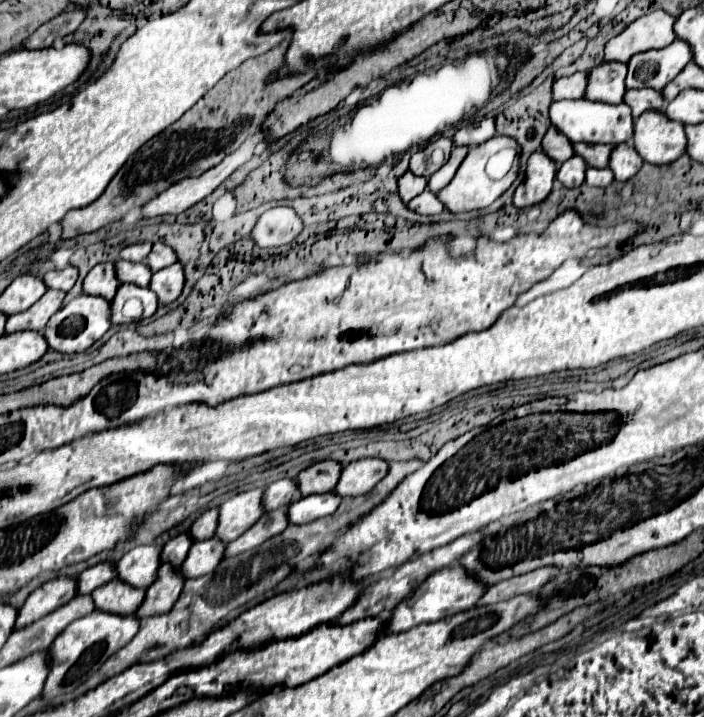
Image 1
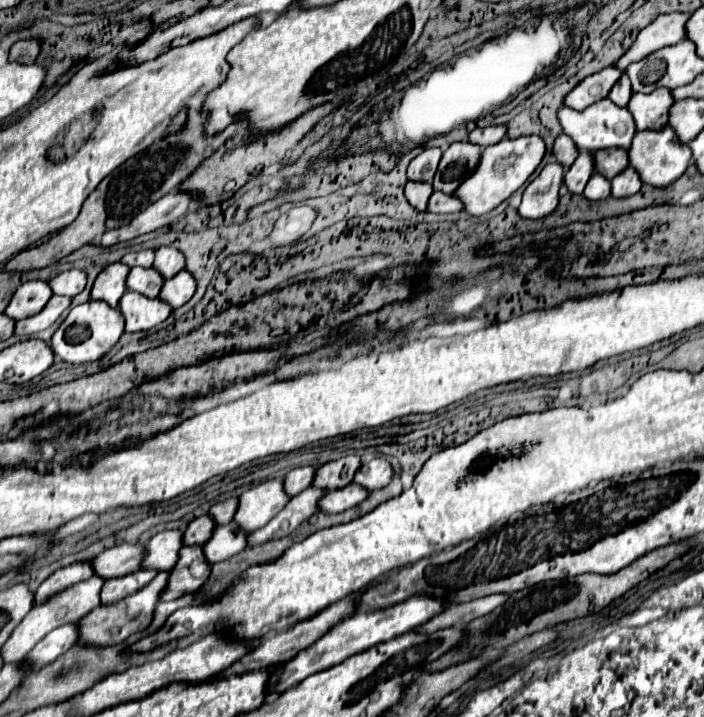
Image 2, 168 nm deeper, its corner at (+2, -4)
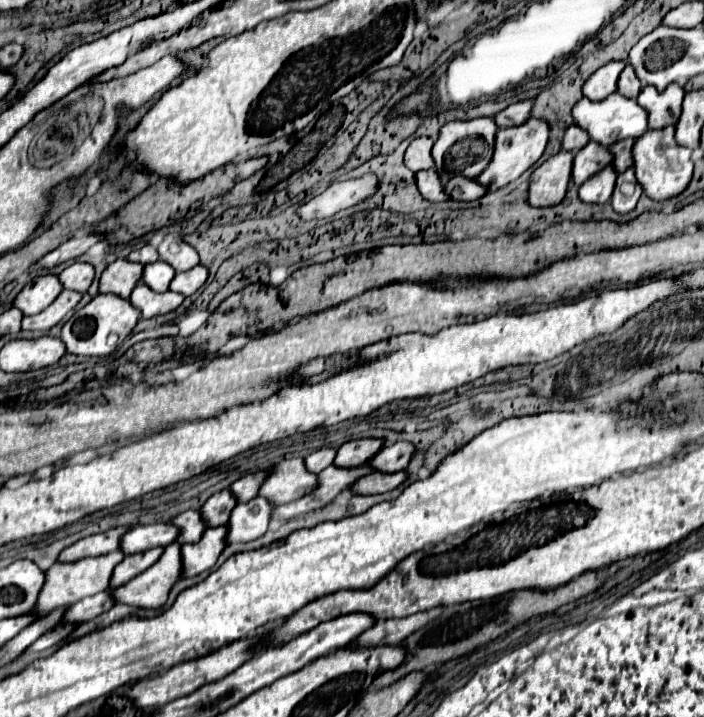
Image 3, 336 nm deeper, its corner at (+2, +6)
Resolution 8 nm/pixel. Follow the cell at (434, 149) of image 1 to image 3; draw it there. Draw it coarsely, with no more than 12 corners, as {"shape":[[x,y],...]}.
{"shape":[[412,140],[406,150],[406,166],[412,172],[434,166],[430,154],[434,140]]}

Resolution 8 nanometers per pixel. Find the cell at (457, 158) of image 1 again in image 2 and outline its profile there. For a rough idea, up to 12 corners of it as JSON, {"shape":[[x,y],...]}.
{"shape":[[454,142],[442,154],[434,190],[454,194],[478,168],[482,148]]}

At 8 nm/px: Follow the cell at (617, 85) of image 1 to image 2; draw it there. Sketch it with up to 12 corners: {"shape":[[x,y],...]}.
{"shape":[[624,74],[610,90],[616,106],[628,106],[632,90],[630,80]]}

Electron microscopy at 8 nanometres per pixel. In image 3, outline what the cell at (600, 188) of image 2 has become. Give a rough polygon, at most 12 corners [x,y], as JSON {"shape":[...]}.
{"shape":[[614,168],[590,176],[580,186],[584,202],[608,202],[614,190]]}

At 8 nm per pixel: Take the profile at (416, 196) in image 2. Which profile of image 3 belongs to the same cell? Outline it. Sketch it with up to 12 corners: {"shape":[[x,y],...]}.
{"shape":[[434,168],[416,172],[428,202],[448,200]]}

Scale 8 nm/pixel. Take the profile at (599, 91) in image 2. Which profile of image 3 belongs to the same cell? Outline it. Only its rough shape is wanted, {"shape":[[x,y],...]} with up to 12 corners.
{"shape":[[624,60],[598,68],[582,86],[590,100],[604,100],[616,92]]}

